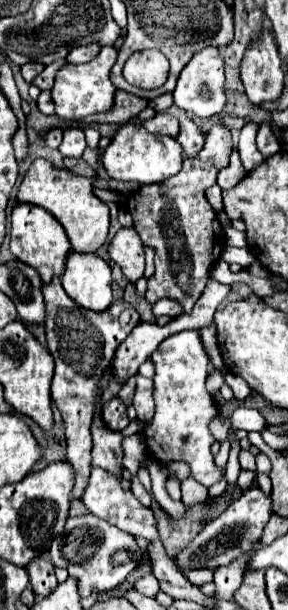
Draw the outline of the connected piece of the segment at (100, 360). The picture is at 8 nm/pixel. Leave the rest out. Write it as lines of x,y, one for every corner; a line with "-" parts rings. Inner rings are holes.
58,278
50,286
42,288
46,300
46,340
48,350
56,362
56,372
52,380
52,400
60,410
64,424
66,424
66,442
68,442
68,460
76,470
76,484
72,490
72,498
82,500
86,490
86,482
92,470
90,464
90,422
94,412
94,396
98,394
98,380
102,378
106,366
112,362
112,356
122,340
132,332
134,326
140,324
138,312
124,300
114,302
106,312
94,314
76,306
66,292

